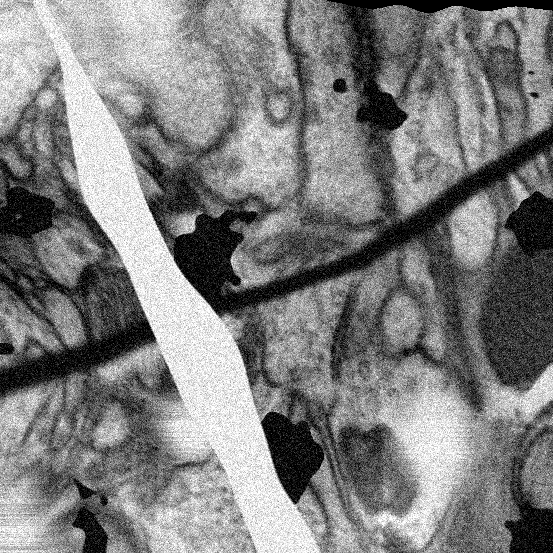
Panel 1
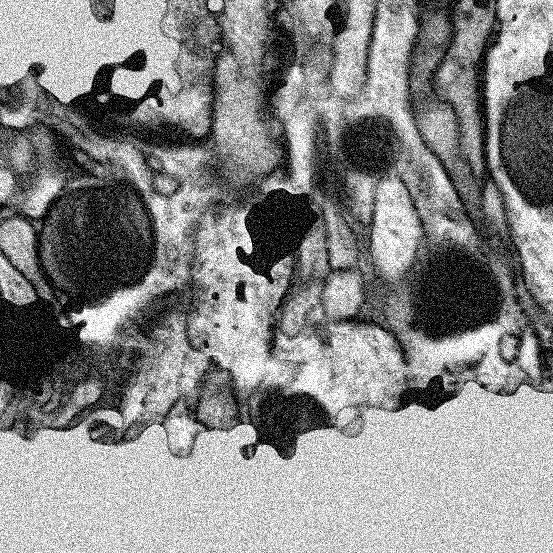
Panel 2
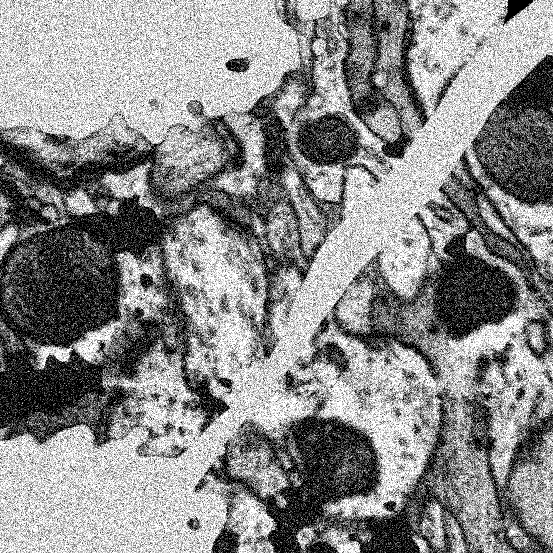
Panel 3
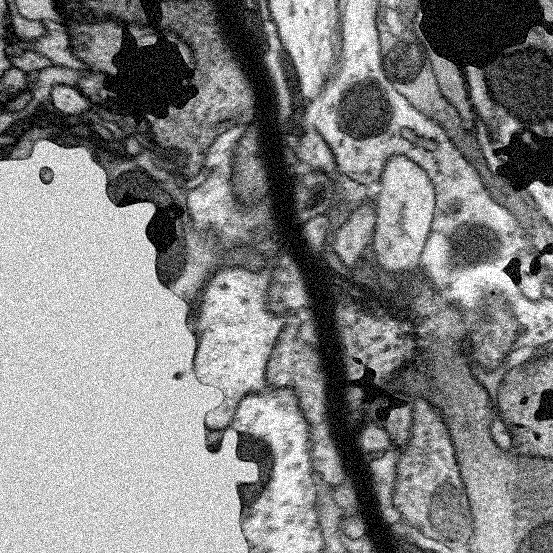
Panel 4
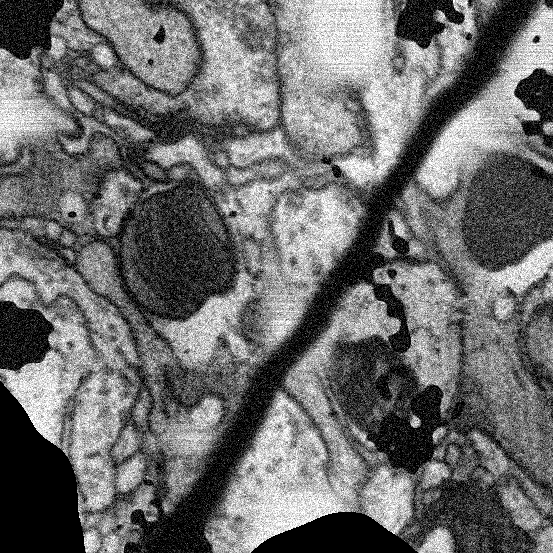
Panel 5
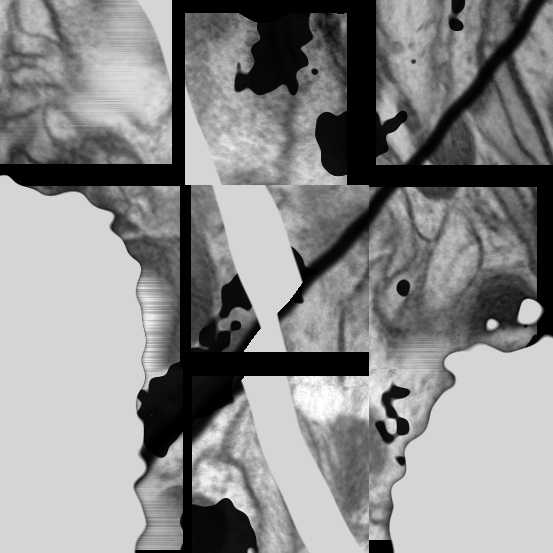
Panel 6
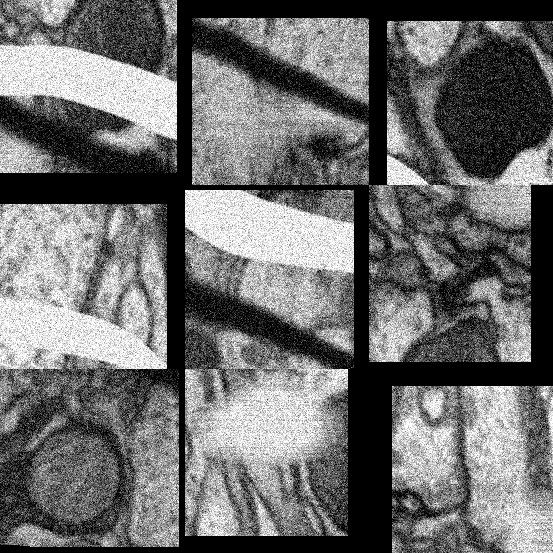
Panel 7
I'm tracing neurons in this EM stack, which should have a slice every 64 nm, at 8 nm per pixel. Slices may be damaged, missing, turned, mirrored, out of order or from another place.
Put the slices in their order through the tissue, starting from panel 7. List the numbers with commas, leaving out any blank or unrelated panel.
7, 1, 5, 2, 3, 6, 4

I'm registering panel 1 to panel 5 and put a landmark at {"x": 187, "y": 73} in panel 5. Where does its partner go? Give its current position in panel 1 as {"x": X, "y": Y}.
{"x": 208, "y": 139}

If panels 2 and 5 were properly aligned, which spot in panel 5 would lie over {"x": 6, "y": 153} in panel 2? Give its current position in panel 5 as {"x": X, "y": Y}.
{"x": 74, "y": 178}

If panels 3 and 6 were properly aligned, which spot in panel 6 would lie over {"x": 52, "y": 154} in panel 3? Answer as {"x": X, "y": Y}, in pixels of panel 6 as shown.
{"x": 137, "y": 135}

